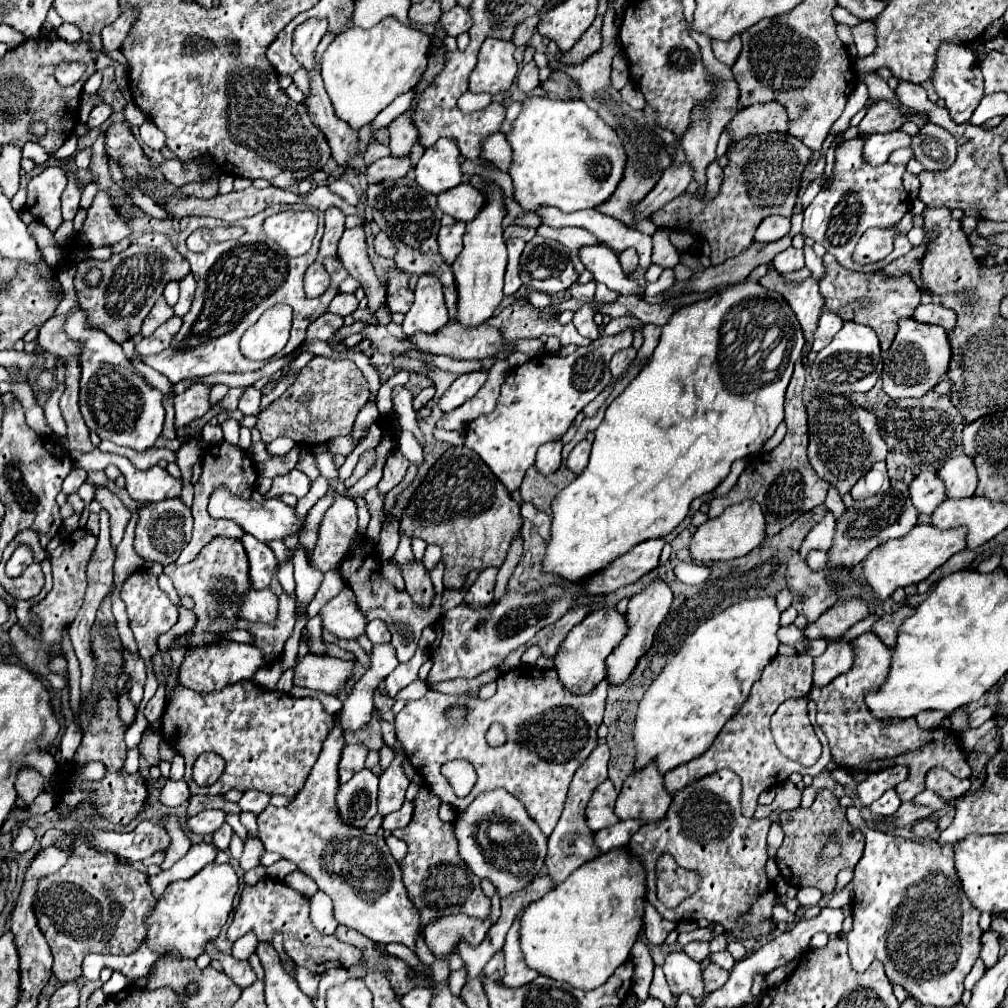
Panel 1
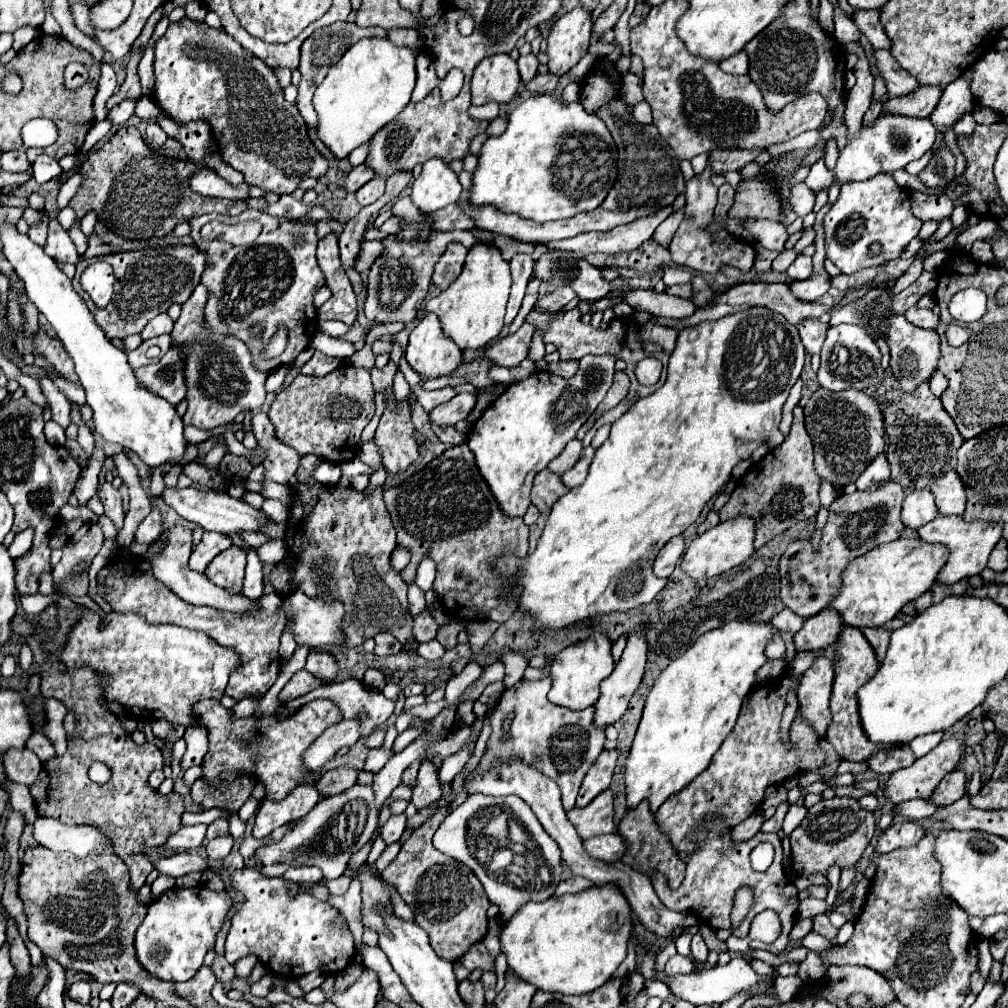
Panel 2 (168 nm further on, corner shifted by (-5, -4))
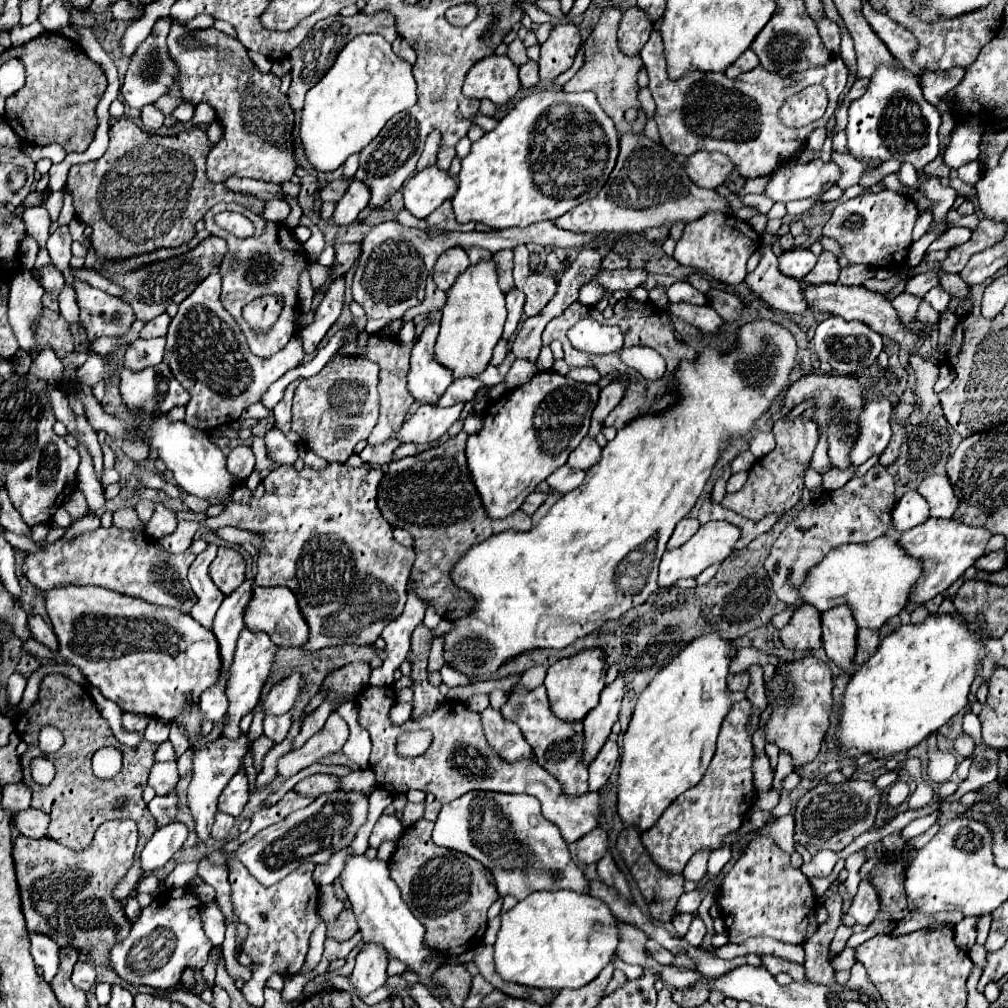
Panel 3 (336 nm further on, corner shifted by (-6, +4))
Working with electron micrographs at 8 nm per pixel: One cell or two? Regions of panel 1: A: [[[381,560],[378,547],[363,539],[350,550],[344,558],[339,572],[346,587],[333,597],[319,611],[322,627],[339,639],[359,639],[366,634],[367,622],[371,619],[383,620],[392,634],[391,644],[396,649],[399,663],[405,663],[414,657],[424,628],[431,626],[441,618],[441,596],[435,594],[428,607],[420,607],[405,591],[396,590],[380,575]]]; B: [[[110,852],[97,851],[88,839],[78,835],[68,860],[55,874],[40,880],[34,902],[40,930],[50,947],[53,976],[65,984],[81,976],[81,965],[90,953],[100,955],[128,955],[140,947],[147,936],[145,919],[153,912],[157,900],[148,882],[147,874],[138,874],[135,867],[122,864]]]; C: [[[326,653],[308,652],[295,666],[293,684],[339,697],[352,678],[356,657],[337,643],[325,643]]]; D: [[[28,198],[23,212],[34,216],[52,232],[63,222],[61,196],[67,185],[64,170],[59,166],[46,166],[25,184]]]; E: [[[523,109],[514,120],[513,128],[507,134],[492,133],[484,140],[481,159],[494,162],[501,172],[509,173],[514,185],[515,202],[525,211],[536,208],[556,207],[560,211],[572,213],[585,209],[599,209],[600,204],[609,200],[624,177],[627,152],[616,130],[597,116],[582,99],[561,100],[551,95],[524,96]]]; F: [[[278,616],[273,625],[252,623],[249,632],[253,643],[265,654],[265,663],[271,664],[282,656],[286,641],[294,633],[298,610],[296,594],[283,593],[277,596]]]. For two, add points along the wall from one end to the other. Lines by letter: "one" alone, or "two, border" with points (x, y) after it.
A: two, border (348, 584), (353, 591), (358, 607), (369, 619)
B: one
C: two, border (326, 653), (343, 659), (351, 659), (354, 662)
D: one
E: two, border (505, 134), (512, 151), (511, 165), (508, 168), (509, 172)
F: one

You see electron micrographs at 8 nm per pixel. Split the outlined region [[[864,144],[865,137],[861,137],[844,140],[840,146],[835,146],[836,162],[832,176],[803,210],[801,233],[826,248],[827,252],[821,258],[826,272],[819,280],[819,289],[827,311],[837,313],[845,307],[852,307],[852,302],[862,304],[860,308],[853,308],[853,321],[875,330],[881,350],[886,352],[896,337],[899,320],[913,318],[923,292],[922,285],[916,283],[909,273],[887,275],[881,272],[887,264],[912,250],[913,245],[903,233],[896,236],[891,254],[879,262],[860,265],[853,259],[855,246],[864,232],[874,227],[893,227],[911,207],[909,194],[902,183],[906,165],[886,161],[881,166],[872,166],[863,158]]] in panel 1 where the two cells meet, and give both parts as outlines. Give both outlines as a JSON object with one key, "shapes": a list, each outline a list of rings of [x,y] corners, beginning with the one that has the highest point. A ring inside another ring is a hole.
{"shapes":[[[[865,137],[844,140],[840,146],[835,146],[836,162],[834,170],[827,184],[822,186],[818,195],[803,211],[803,227],[801,233],[804,237],[815,240],[826,248],[829,254],[844,266],[845,269],[860,273],[882,271],[887,264],[904,256],[912,250],[913,245],[907,236],[899,233],[893,245],[893,251],[886,258],[868,265],[855,263],[853,253],[857,242],[868,229],[878,227],[893,227],[899,223],[904,214],[911,207],[909,194],[904,190],[903,176],[907,172],[904,164],[881,164],[872,166],[863,158]]],[[[828,252],[821,259],[826,272],[819,280],[819,289],[822,297],[824,297],[827,311],[837,313],[845,307],[852,307],[852,302],[862,304],[860,308],[853,308],[853,321],[875,330],[881,350],[886,352],[896,337],[899,320],[913,318],[914,310],[921,302],[922,285],[916,283],[909,273],[887,275],[881,271],[860,273],[845,269],[835,259],[835,256]]]]}

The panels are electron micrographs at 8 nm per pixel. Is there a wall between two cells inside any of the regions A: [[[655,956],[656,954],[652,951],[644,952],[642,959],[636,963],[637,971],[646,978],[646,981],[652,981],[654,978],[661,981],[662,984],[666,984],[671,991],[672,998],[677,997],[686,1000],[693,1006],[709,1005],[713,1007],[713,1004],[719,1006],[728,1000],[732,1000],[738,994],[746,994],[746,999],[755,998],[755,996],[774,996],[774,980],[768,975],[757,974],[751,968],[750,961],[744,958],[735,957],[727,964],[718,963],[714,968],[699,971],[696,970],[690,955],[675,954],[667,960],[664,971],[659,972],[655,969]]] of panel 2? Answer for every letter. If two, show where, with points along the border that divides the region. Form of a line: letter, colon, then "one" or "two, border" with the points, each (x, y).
A: two, border (664, 970), (668, 976), (689, 973), (695, 970)

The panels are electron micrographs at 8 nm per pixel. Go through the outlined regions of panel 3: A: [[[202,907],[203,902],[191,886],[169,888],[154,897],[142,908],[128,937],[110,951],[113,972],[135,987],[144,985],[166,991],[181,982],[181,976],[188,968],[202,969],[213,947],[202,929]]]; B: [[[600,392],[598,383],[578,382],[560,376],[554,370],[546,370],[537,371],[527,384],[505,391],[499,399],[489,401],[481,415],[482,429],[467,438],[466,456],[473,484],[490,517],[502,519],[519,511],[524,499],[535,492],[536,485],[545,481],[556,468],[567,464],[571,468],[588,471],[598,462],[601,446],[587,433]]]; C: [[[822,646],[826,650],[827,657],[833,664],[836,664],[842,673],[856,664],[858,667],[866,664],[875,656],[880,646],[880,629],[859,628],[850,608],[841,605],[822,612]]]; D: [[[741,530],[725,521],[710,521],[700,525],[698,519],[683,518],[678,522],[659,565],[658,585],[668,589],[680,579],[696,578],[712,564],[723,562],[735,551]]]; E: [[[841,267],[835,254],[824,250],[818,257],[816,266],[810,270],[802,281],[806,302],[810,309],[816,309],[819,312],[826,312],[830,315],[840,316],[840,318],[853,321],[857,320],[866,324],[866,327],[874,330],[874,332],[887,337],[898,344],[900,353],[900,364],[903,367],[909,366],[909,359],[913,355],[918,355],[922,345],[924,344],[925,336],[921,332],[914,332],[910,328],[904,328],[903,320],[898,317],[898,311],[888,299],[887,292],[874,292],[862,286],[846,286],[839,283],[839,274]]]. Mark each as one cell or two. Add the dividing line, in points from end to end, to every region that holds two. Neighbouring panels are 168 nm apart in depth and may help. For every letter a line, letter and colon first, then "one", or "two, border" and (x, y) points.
A: one
B: two, border (586, 436), (569, 452), (566, 463)
C: two, border (859, 628), (856, 637), (856, 651), (853, 657), (854, 663)
D: two, border (701, 525), (683, 544), (673, 549), (666, 549)
E: two, border (838, 283), (826, 282), (804, 286)

